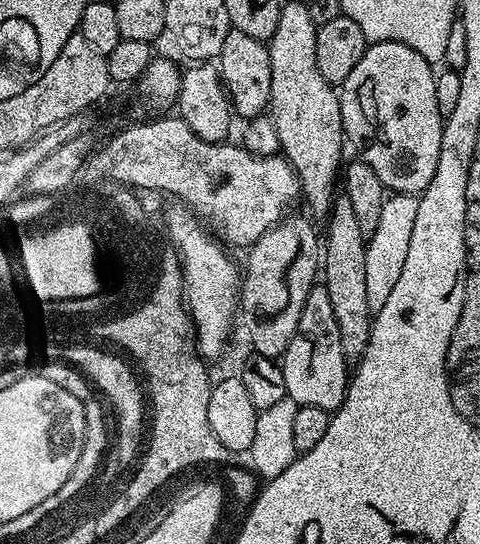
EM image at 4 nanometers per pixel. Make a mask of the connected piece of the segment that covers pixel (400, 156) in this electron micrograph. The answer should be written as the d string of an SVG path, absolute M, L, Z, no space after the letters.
M375 41L367 44L364 55L360 59L360 63L356 63L356 67L352 67L348 79L344 79L344 83L340 87L338 93L338 102L340 103L340 115L342 116L342 131L347 142L350 141L359 149L361 160L368 163L368 167L372 167L372 171L376 171L376 175L380 175L380 183L391 194L395 193L413 193L420 195L428 187L428 183L432 183L432 175L436 175L436 163L440 159L440 147L442 146L442 127L444 118L440 107L436 103L436 83L434 82L436 69L431 62L424 59L424 55L420 55L420 51L412 51L412 47L408 47L399 41Z

